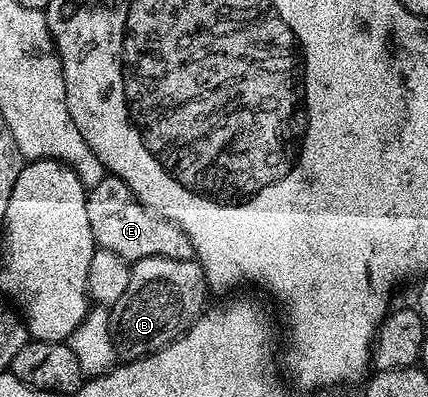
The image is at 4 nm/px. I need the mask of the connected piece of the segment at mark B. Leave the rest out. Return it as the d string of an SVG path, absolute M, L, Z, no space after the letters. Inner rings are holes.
M148 258L132 263L127 292L123 292L123 296L119 296L119 300L109 310L109 334L113 337L114 351L122 359L132 360L146 358L148 354L171 344L179 335L187 333L193 327L195 319L201 317L207 306L205 294L207 295L205 269L196 260Z

